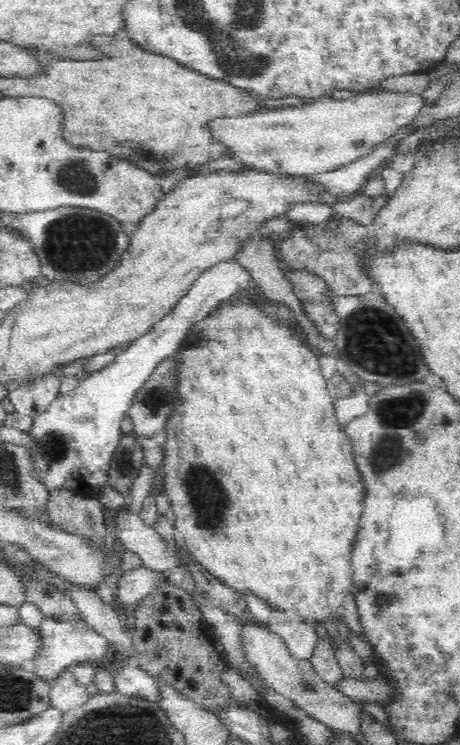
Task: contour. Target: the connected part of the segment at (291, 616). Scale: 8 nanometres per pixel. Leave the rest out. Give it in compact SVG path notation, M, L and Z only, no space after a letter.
M273 609L267 626L287 644L296 658L309 659L317 643L314 624L295 611Z

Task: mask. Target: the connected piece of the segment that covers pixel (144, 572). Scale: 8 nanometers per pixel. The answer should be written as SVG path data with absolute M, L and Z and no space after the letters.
M144 564L140 568L129 570L117 582L118 594L115 604L116 606L137 604L156 592L160 582L166 580L166 573L156 571Z

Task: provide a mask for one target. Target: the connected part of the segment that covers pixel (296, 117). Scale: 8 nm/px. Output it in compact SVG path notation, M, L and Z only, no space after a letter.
M369 91L365 93L349 94L342 100L336 100L333 98L324 98L324 100L318 100L318 102L312 102L312 104L306 104L306 106L284 106L284 108L268 108L268 110L262 110L262 112L252 112L252 114L244 114L244 116L236 116L236 118L228 117L216 117L210 119L205 126L207 126L208 132L212 136L214 142L222 144L224 148L228 148L228 158L238 158L244 166L248 168L254 168L254 170L262 170L262 172L272 172L272 174L316 174L326 171L331 171L348 164L350 161L356 160L361 156L367 155L370 151L373 151L377 144L384 142L390 136L396 134L400 128L407 125L417 113L417 110L425 105L421 96L418 95L404 95L392 92L377 93L375 91Z

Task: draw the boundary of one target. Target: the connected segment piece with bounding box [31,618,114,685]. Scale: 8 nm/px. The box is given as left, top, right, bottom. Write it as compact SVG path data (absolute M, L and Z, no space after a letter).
M43 618L37 631L39 634L39 649L31 660L33 662L33 672L50 685L60 678L60 674L68 666L75 666L89 661L105 664L114 651L113 646L106 637L94 633L90 626L83 626L83 624L66 624L51 618Z

